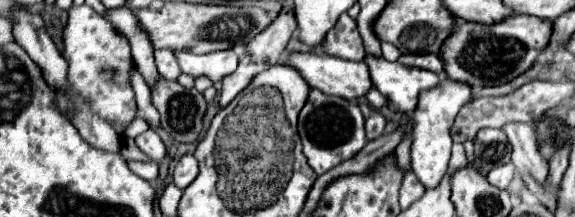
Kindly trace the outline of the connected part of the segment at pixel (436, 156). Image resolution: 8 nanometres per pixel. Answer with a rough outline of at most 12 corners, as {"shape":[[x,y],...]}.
{"shape":[[442,80],[420,94],[412,170],[436,188],[448,170],[450,126],[468,84]]}

